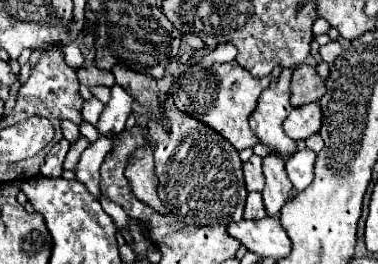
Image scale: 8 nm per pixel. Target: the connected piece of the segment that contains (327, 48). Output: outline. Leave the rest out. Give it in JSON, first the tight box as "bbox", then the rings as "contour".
{"bbox":[320,41,342,65],"contour":[[[332,41],[332,43],[324,45],[324,47],[320,47],[320,57],[322,57],[322,61],[326,61],[328,65],[332,65],[334,59],[336,59],[340,53],[342,53],[342,45],[340,45],[338,41]]]}

